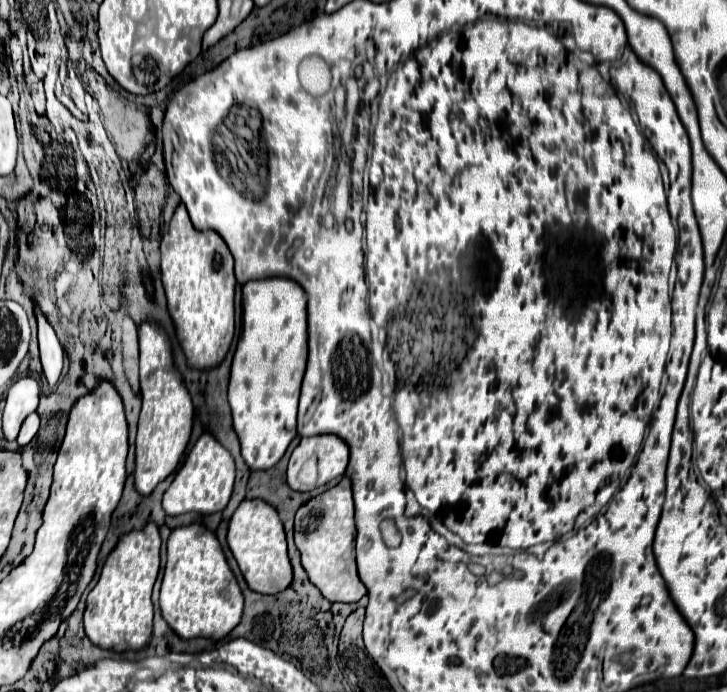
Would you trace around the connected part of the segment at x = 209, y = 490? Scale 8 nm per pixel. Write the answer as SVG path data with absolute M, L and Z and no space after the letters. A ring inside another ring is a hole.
M204 433L192 447L184 467L178 471L172 485L164 493L162 507L168 515L182 515L188 511L206 513L206 515L218 513L218 511L224 511L224 507L228 505L232 487L234 487L234 459L232 459L232 455L210 433Z

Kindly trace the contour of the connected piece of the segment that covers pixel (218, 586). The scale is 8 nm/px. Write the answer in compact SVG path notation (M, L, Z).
M192 523L170 533L168 563L160 589L160 609L166 623L182 639L222 639L238 625L242 617L242 593L212 531Z

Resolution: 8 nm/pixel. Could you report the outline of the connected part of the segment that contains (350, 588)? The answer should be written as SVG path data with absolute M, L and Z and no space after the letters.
M342 477L342 481L316 497L316 507L322 517L314 531L300 537L296 531L296 547L302 553L302 567L306 569L310 581L320 589L320 593L330 601L356 603L368 591L358 577L356 569L356 525L354 525L354 499L352 499L352 481Z

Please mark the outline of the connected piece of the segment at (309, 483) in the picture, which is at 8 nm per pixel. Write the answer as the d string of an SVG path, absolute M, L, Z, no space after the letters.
M316 435L316 437L304 437L300 445L292 451L290 463L288 463L288 485L294 491L312 491L320 485L326 485L328 481L342 477L346 473L350 461L350 449L348 445L336 437L336 435Z

